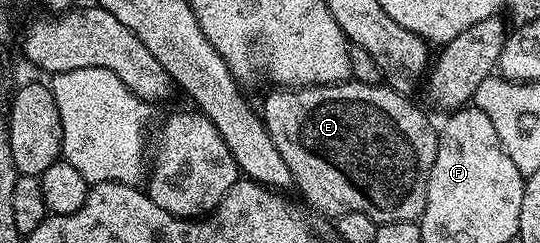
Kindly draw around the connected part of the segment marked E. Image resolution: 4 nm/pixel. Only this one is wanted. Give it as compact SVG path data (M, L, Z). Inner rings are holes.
M356 80L343 81L337 85L307 85L305 87L278 87L266 97L266 102L260 105L260 116L266 125L268 135L272 143L276 143L276 151L284 158L284 163L288 163L288 171L292 171L294 180L293 188L302 192L302 197L314 209L319 209L322 213L327 213L330 219L336 219L342 213L348 211L360 211L368 215L379 225L384 223L396 223L397 221L418 221L421 218L426 206L426 192L428 191L428 179L432 171L432 163L436 159L438 150L438 129L436 125L426 118L426 113L422 109L417 109L410 102L411 98L405 93L398 93L385 83L377 85L366 85L364 82Z

